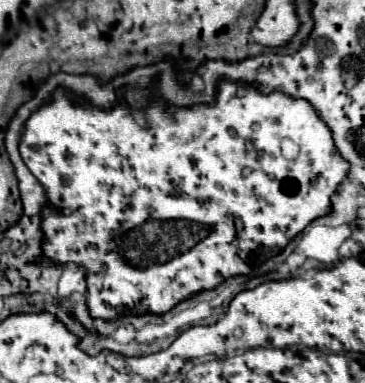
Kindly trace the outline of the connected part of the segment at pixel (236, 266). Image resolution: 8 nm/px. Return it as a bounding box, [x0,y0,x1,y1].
[19,83,349,319]

